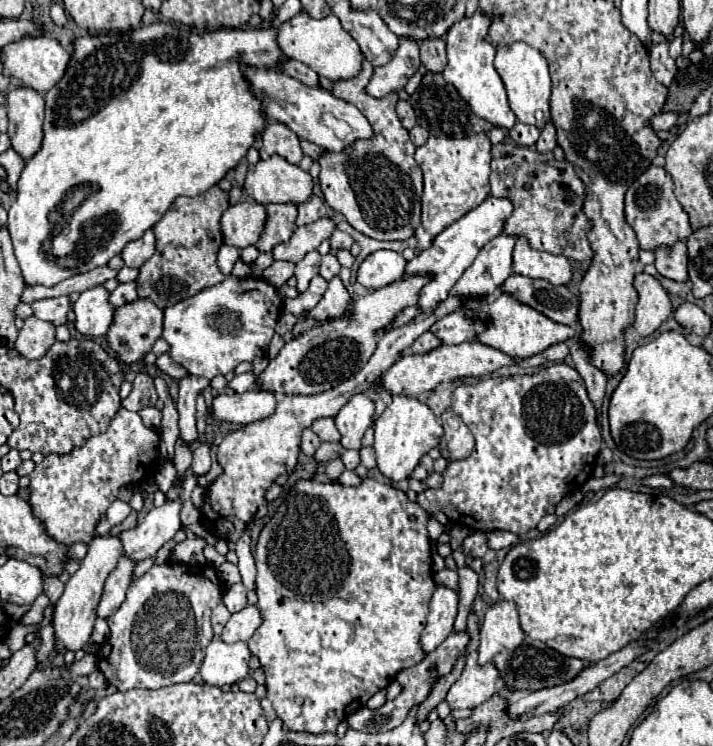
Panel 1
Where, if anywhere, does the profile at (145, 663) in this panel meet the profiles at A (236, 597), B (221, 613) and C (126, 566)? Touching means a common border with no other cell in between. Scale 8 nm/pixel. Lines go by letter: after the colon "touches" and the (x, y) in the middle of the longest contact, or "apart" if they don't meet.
A: touches (222, 594)
B: touches (210, 618)
C: touches (122, 602)

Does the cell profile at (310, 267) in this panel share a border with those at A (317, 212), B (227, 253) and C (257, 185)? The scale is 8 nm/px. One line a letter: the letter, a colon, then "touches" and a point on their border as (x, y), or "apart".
A: apart
B: apart
C: apart

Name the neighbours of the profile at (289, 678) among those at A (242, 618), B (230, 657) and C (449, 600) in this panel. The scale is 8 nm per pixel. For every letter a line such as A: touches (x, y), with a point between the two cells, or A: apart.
A: touches (259, 625)
B: touches (248, 648)
C: touches (425, 620)

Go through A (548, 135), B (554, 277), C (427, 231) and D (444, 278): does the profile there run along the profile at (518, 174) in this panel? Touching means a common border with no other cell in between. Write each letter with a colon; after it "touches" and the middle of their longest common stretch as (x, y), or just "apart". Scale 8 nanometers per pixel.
A: touches (541, 151)
B: touches (543, 250)
C: touches (490, 170)
D: touches (512, 208)

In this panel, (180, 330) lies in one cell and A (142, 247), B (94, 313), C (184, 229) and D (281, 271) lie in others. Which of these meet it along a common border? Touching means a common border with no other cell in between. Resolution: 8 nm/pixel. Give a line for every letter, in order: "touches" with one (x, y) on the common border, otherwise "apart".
A: apart
B: apart
C: touches (195, 293)
D: touches (269, 283)

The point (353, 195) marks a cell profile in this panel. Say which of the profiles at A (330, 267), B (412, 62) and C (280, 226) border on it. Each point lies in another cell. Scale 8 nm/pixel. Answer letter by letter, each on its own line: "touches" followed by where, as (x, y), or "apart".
A: apart
B: touches (373, 95)
C: apart

